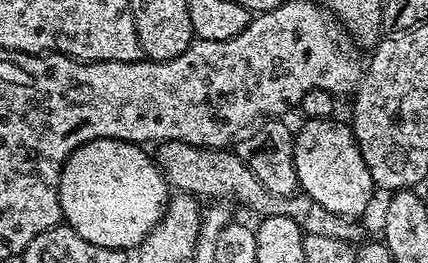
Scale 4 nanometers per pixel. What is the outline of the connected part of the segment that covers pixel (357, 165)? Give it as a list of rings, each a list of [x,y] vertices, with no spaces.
[[[335,117],[309,118],[300,131],[295,131],[292,140],[294,168],[300,181],[299,189],[308,194],[310,200],[318,200],[326,212],[356,220],[361,217],[359,214],[367,212],[372,202],[374,183],[370,168],[366,168],[366,160],[362,160],[351,125],[347,121],[336,121]]]

